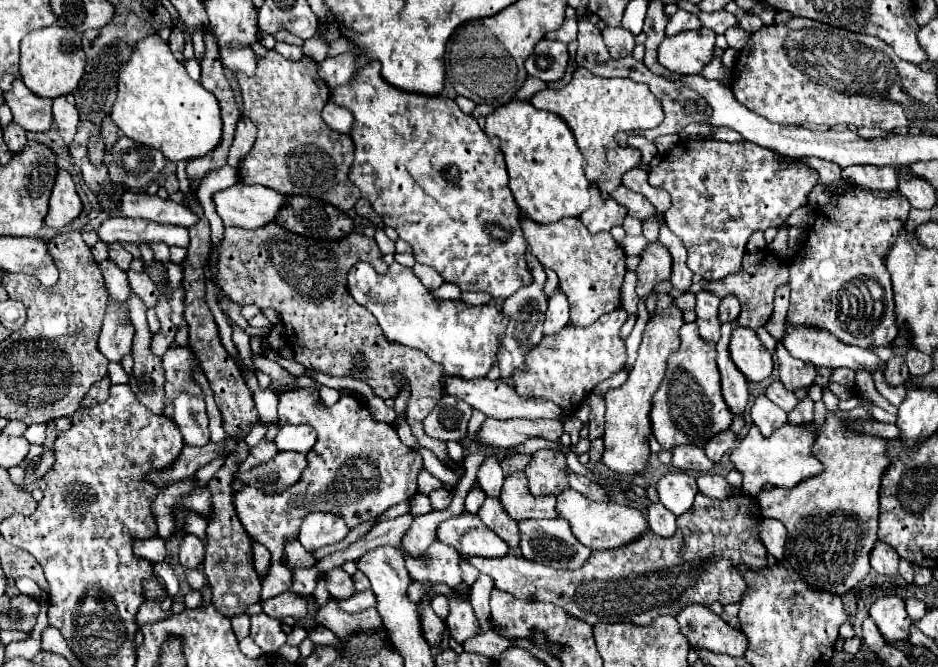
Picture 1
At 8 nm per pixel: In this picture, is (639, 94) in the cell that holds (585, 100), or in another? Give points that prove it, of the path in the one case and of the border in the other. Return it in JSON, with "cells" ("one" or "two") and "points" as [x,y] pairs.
{"cells":"one","points":[[588,111]]}

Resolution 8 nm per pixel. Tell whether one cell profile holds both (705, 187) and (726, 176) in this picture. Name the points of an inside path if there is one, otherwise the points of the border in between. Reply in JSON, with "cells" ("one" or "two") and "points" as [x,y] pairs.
{"cells":"one","points":[[718,177]]}

